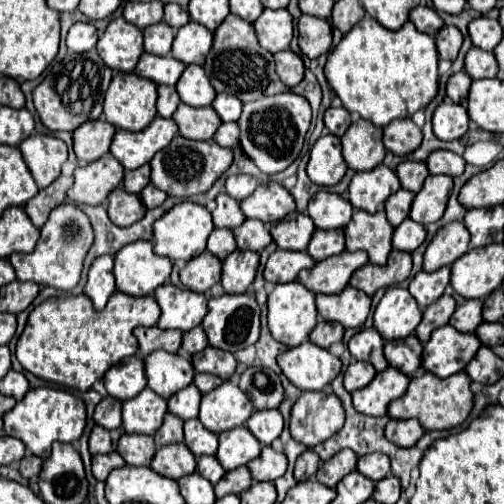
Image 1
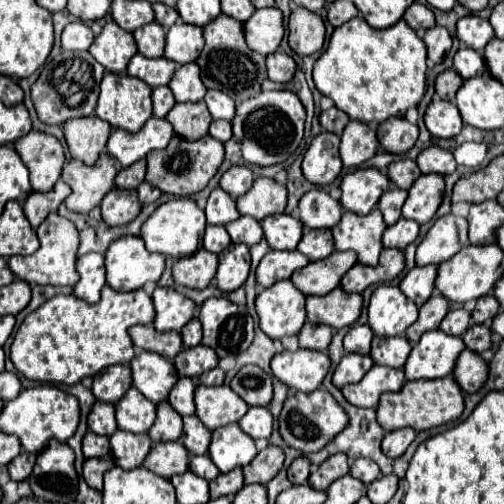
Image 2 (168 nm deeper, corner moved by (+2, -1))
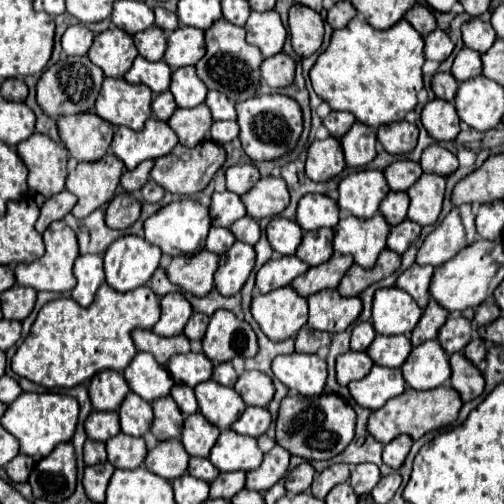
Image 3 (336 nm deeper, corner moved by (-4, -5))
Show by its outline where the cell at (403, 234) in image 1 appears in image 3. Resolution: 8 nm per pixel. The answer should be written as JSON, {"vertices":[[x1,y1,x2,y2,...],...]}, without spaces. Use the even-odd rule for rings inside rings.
{"vertices":[[406,218,400,224,396,224,396,226,390,228,388,248,394,250,394,252,398,252,398,254,404,254,408,250,408,246,418,240,418,236,420,236,420,226]]}

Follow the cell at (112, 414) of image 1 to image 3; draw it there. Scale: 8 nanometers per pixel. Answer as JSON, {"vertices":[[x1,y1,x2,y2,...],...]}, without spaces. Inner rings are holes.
{"vertices":[[92,412,86,422,84,422,86,434,90,440,98,440,98,442,106,442,108,438,120,434,120,422,116,412]]}

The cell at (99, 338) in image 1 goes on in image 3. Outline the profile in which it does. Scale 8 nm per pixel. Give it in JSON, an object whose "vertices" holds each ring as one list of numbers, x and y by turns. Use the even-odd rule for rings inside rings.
{"vertices":[[102,284,88,308,78,306,72,298,46,302,28,338,18,346,12,358,12,370,44,388,70,388,90,380,100,370,122,372,138,352,130,332,134,328,152,328,158,320,160,300,146,286,120,294,108,284]]}

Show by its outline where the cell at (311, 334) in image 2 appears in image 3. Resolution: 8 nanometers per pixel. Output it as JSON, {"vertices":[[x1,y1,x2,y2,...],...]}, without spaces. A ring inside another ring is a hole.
{"vertices":[[304,326,296,334,296,352,316,354,320,346,330,346,330,342,332,342,332,336,328,332,318,332,318,330]]}

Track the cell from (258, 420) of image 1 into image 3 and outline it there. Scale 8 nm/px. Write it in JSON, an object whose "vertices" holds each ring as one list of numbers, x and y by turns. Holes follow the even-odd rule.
{"vertices":[[248,406,244,414,230,426,230,430,258,438,268,430,268,426,270,426,270,412,266,408]]}

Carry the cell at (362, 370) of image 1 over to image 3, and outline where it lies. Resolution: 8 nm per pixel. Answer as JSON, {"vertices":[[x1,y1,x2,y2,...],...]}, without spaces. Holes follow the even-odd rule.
{"vertices":[[346,352,342,356,336,358,336,380,340,386,346,386,352,380,360,380,364,378,370,368,372,368,372,360,368,358,366,352]]}

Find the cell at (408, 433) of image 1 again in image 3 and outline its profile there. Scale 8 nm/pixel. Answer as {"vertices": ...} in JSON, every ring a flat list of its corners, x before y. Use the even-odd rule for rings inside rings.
{"vertices":[[398,436,398,438,394,438,390,444,384,446,384,452,382,452,384,464,388,464,390,468,398,470,402,466,404,458,410,452,410,446,412,446,412,438,410,436]]}

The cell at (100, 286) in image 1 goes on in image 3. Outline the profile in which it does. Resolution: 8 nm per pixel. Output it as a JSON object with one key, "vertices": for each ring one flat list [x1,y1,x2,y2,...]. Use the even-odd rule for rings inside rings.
{"vertices":[[78,256,74,262,74,276,78,280,76,288,72,290,74,302,80,306,90,306,94,300,96,290,104,282,104,268,102,268,102,256]]}

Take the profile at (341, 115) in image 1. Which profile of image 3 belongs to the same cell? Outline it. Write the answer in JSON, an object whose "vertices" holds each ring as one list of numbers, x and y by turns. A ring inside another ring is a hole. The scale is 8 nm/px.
{"vertices":[[330,112,324,120,322,120,322,124,330,130,330,134,334,136,334,138,342,138,348,130,350,130,350,126,356,122,356,118,350,114,350,112]]}

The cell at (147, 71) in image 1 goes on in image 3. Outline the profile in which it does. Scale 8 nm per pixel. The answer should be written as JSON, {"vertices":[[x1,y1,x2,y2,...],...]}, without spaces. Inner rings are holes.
{"vertices":[[138,56,128,74,124,74,124,80,130,84,146,84,154,94,160,94,168,90,170,76,172,70,168,64,164,64,164,60,148,62,142,56]]}

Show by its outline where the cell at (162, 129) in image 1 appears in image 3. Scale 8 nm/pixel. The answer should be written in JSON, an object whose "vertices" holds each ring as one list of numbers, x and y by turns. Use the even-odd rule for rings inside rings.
{"vertices":[[148,118,140,132,118,126,112,140,112,152,126,164,128,170,134,170,144,160,156,160,170,154,176,144,178,136,166,122]]}

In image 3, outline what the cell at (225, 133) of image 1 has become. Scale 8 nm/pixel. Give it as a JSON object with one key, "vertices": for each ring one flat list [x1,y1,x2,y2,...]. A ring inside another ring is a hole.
{"vertices":[[214,122,210,128,210,140,216,144,226,144,238,136,236,122]]}

